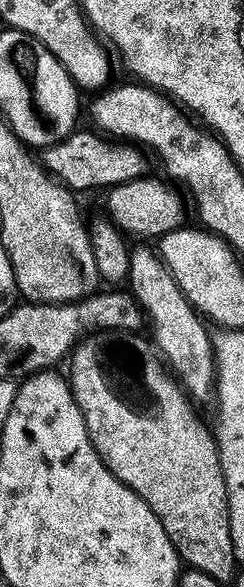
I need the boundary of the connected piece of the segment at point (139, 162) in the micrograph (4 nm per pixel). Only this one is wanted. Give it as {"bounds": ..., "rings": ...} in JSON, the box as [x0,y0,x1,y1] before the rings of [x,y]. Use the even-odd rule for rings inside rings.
{"bounds":[42,129,148,193],"rings":[[[77,129],[57,143],[51,143],[43,148],[42,166],[57,183],[68,188],[73,193],[80,191],[92,191],[95,187],[111,189],[141,178],[148,167],[144,160],[145,152],[136,144],[127,141],[117,141],[111,137],[105,137],[95,130]]]}

